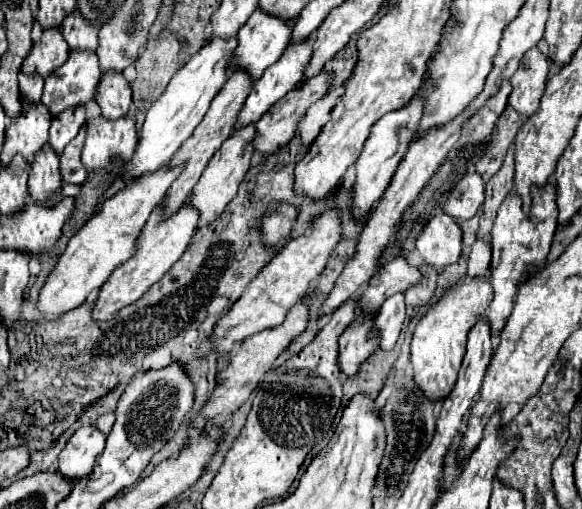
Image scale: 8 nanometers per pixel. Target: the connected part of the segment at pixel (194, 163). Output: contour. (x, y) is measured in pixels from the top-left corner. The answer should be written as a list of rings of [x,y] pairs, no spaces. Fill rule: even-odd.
[[[234,71],[234,73],[230,75],[230,79],[224,83],[224,89],[220,89],[220,93],[212,99],[212,105],[210,105],[208,113],[204,115],[204,121],[200,121],[200,125],[194,129],[194,133],[184,141],[184,145],[178,149],[178,153],[170,159],[170,167],[182,165],[184,169],[182,169],[182,173],[178,175],[178,179],[172,183],[172,187],[168,189],[166,197],[164,197],[164,201],[162,201],[164,219],[168,219],[172,213],[176,213],[176,209],[180,209],[180,207],[188,201],[188,197],[190,197],[194,185],[198,183],[204,167],[206,167],[208,161],[214,157],[214,153],[220,149],[220,145],[232,135],[232,127],[234,127],[234,123],[236,123],[238,111],[242,109],[246,97],[248,97],[248,93],[250,93],[250,89],[252,89],[252,79],[248,77],[248,73],[244,73],[244,71]]]

